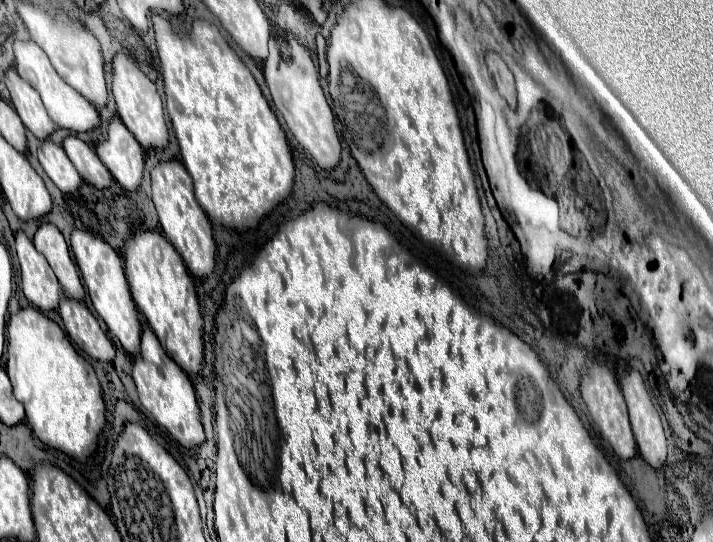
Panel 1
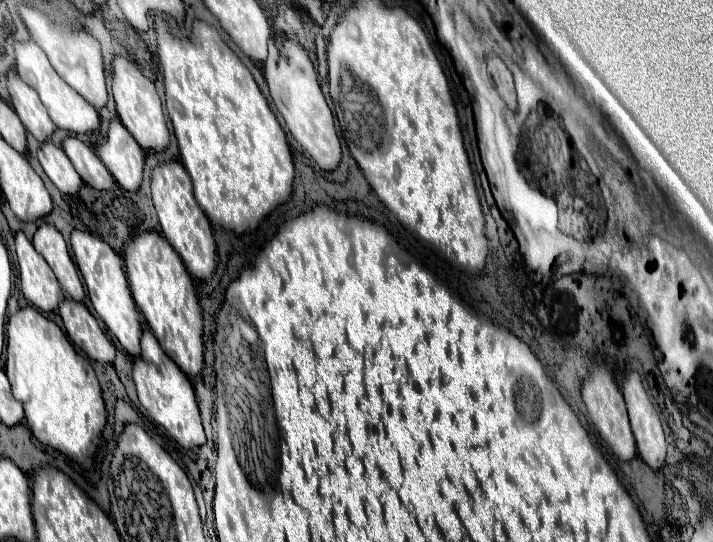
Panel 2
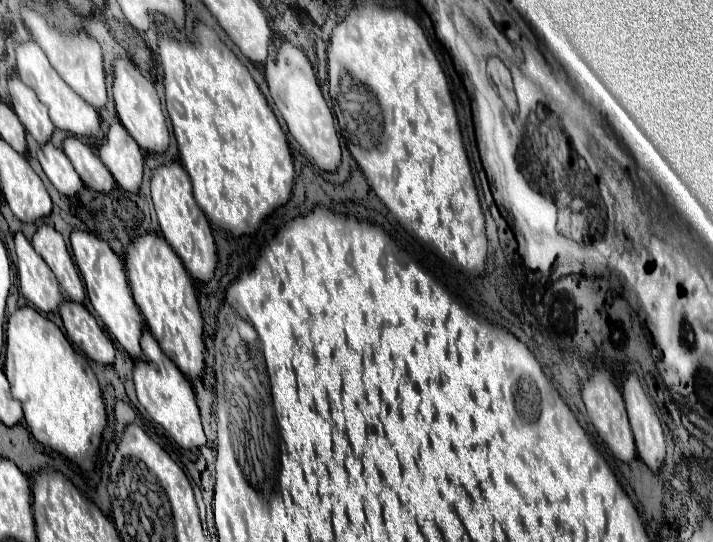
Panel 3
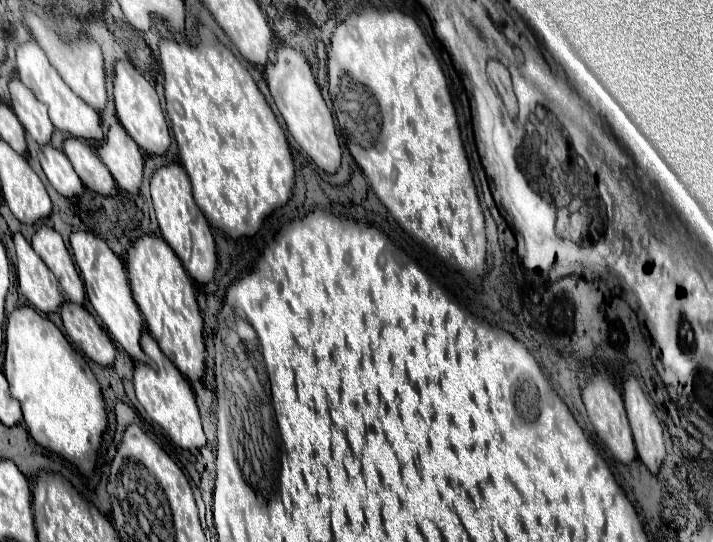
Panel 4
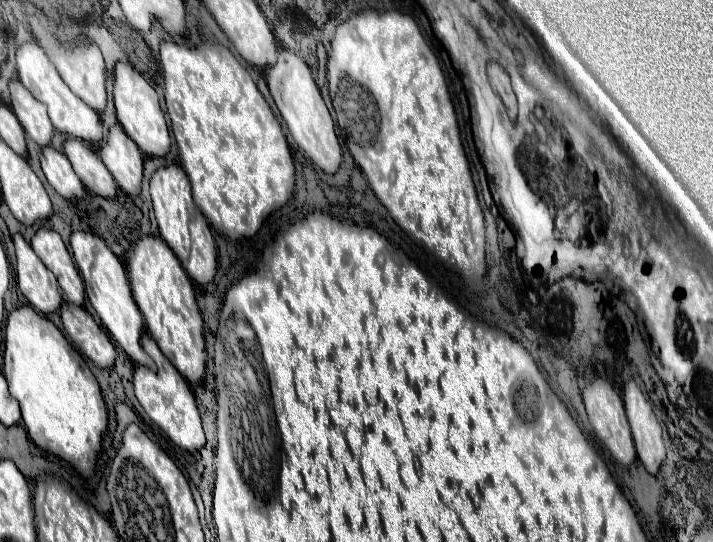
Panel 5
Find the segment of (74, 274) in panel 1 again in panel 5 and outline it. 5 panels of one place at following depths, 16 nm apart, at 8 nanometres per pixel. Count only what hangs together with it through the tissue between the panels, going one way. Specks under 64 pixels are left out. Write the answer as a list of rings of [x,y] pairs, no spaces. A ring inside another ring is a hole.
[[[40,228],[34,238],[32,238],[32,248],[36,252],[36,256],[44,262],[44,266],[56,276],[62,292],[64,292],[64,300],[76,306],[84,304],[84,282],[82,276],[78,274],[72,256],[68,254],[62,238],[58,232],[48,230],[48,228]]]

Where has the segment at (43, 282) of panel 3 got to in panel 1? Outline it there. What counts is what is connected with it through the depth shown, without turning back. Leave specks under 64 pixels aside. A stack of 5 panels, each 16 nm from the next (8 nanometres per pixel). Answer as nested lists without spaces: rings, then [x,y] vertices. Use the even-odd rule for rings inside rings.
[[[22,230],[16,232],[16,252],[18,252],[24,296],[42,312],[56,310],[62,296],[62,288],[52,268],[48,268],[48,262],[44,260],[44,256],[36,252],[32,240],[26,238]]]

